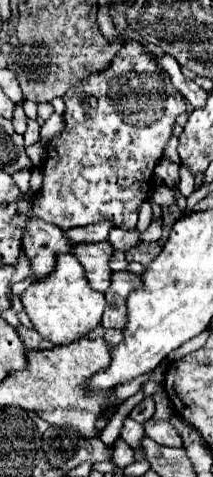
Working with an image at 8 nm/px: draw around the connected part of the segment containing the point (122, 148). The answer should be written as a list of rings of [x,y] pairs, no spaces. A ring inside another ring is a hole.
[[[126,39],[106,71],[90,75],[86,83],[80,83],[78,87],[70,89],[64,97],[66,125],[64,131],[48,143],[48,157],[42,167],[44,185],[38,191],[36,201],[32,203],[32,213],[44,219],[46,223],[58,225],[60,229],[92,225],[102,221],[110,221],[114,227],[126,227],[126,231],[130,231],[130,227],[136,227],[140,205],[148,199],[148,193],[152,189],[150,183],[154,177],[154,167],[158,165],[162,151],[166,147],[166,143],[156,143],[156,137],[168,139],[172,135],[176,119],[170,117],[170,103],[166,101],[168,97],[184,99],[180,91],[172,85],[170,75],[158,67],[156,55],[150,49],[142,47],[140,41]],[[88,95],[92,95],[98,105],[90,107],[86,117],[82,101]]]

